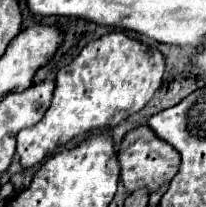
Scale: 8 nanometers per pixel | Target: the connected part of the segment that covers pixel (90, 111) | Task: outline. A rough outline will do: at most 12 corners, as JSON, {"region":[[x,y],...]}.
{"region":[[122,32],[58,70],[22,168],[114,128],[160,88],[164,56]]}

